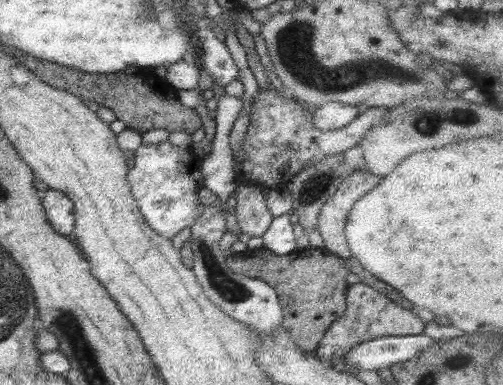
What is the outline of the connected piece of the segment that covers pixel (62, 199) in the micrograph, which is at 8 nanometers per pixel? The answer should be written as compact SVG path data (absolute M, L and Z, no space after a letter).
M48 188L41 199L41 204L45 211L46 221L52 230L71 238L75 219L72 202L60 191Z

